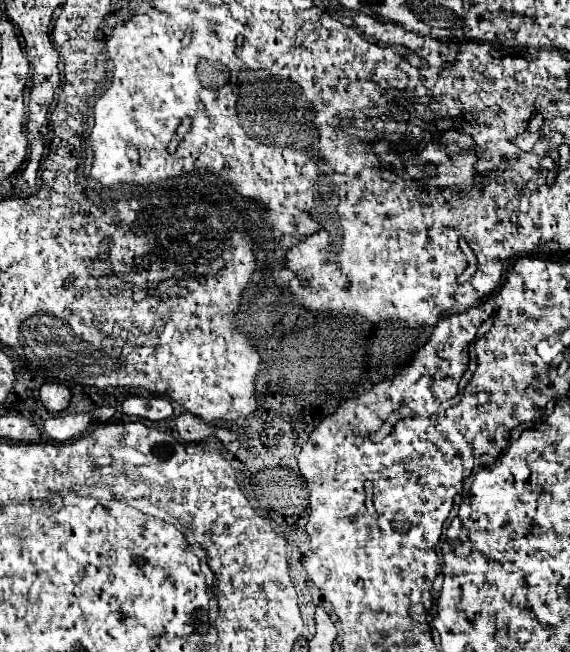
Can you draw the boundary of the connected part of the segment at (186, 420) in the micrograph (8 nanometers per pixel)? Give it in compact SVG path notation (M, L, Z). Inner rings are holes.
M181 413L175 419L175 425L177 425L177 431L179 431L181 439L187 441L187 443L199 443L205 437L215 433L215 425L205 423L203 419L199 419L199 417L191 415L191 413Z

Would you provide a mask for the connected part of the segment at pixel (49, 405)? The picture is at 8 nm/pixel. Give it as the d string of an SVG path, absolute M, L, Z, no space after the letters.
M43 383L41 387L41 403L51 413L61 413L69 407L71 391L59 383Z

